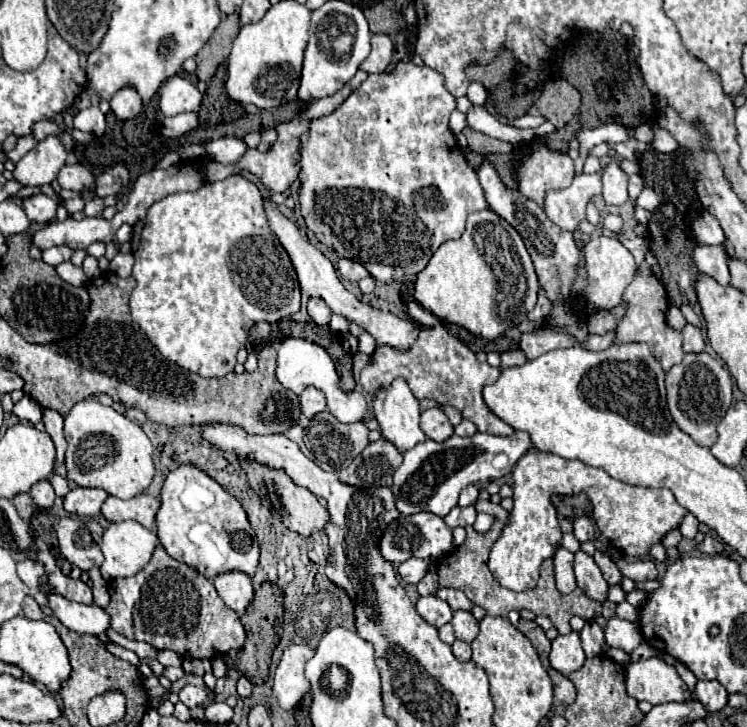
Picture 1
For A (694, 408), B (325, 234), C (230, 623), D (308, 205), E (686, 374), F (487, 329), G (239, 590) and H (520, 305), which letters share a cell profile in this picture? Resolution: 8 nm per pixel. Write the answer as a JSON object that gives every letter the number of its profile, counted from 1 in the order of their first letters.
{"A":1,"B":2,"C":3,"D":2,"E":1,"F":4,"G":5,"H":4}

